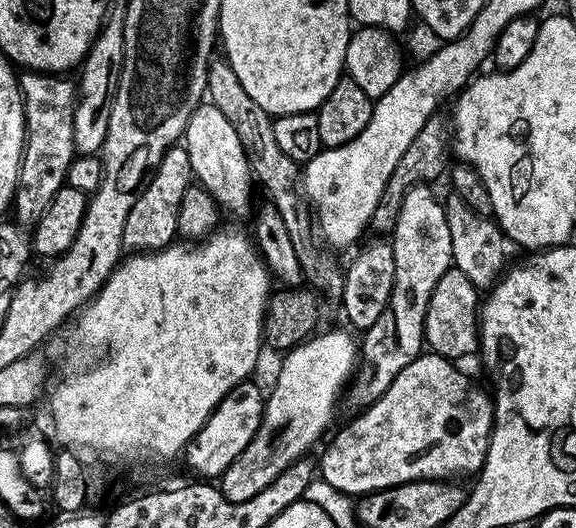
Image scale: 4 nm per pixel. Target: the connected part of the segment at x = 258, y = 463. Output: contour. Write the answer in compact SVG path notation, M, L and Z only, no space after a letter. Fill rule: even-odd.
M327 331L324 335L316 334L306 343L300 343L282 356L283 364L279 367L279 376L276 377L271 392L269 390L266 392L263 420L253 441L249 441L249 445L237 457L237 461L233 461L233 465L229 465L229 469L225 469L225 473L218 480L217 486L226 499L240 503L249 501L249 497L257 497L257 493L261 493L265 485L275 480L286 467L304 458L308 454L307 450L323 434L324 436L328 434L327 426L335 415L335 402L338 401L339 394L341 396L344 394L357 367L357 343L356 340L355 343L351 340L352 332L347 331Z

